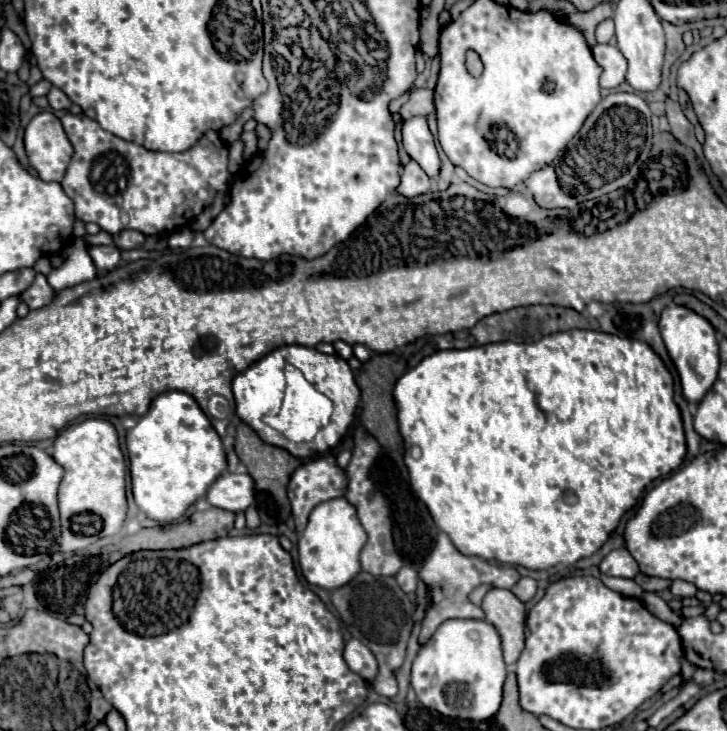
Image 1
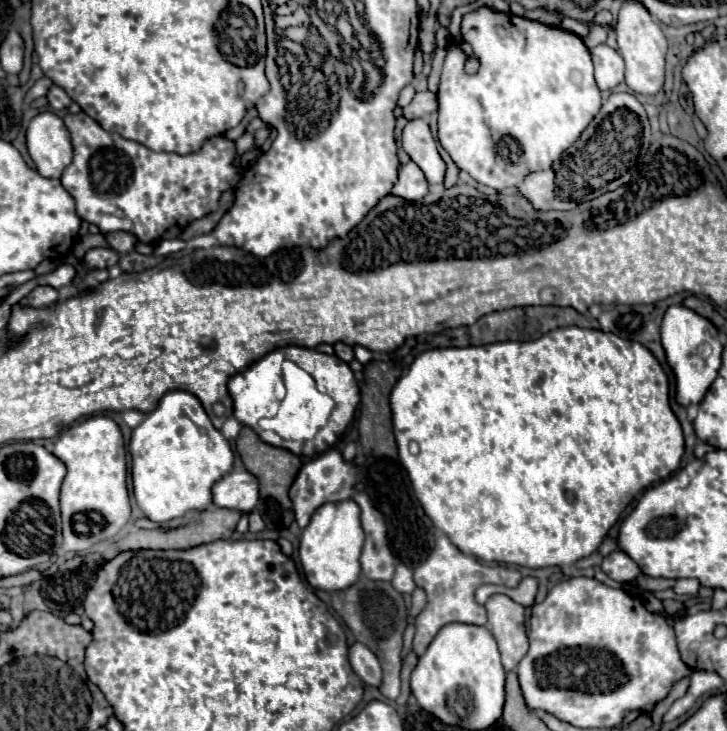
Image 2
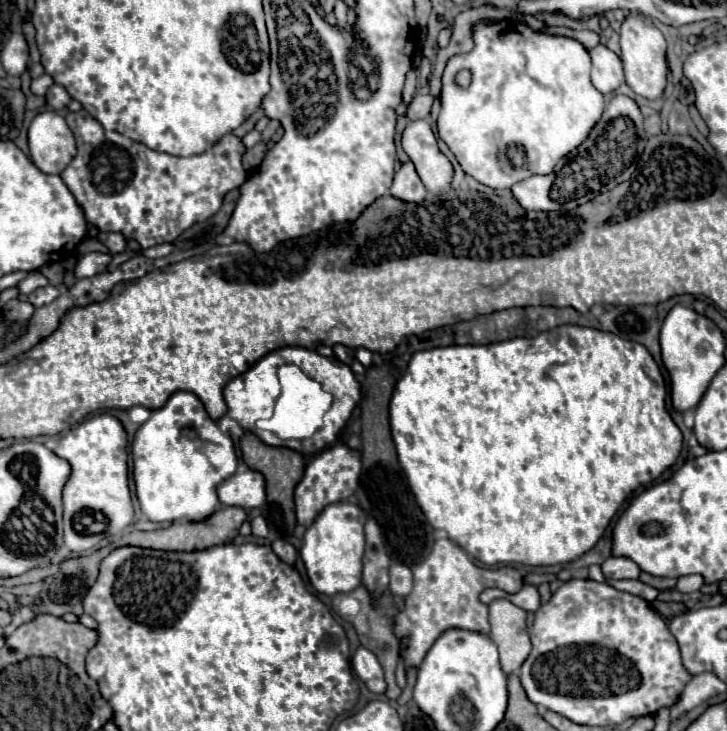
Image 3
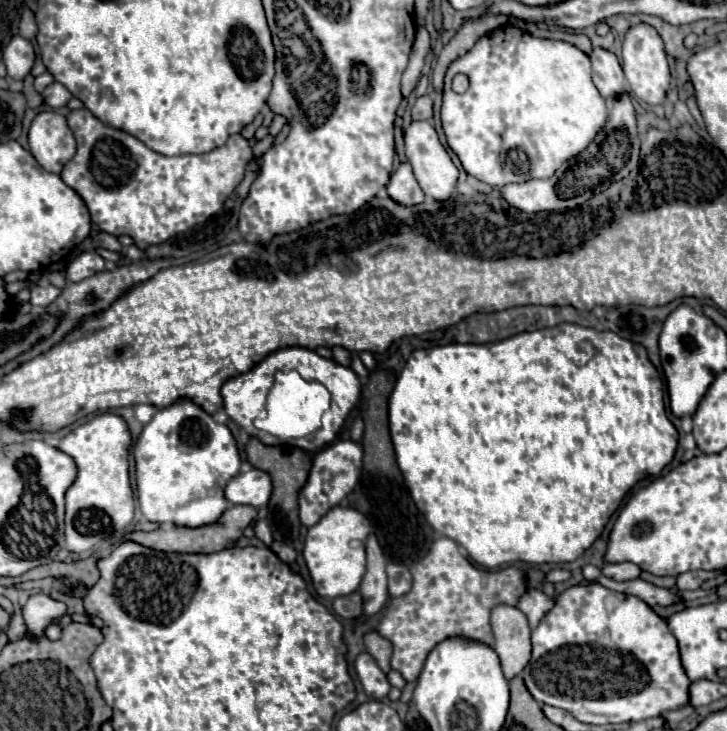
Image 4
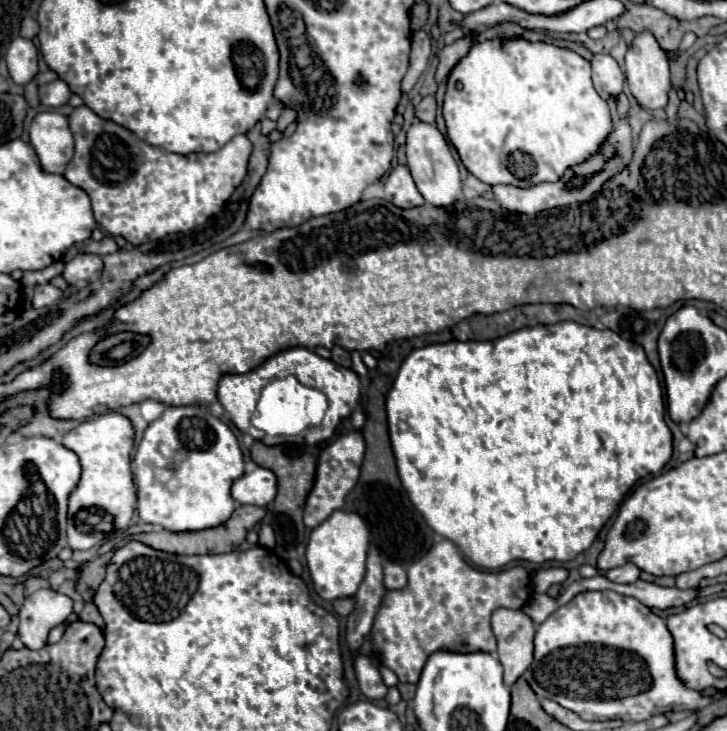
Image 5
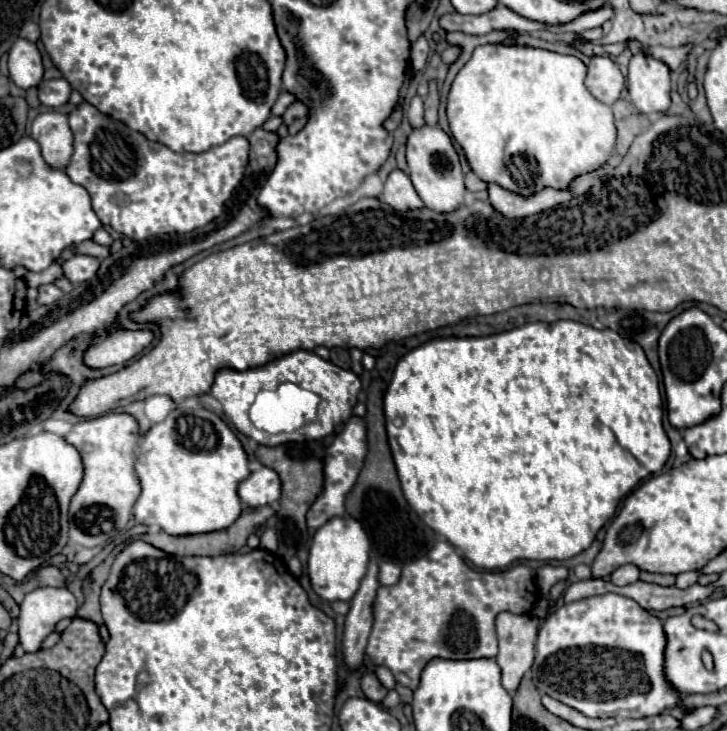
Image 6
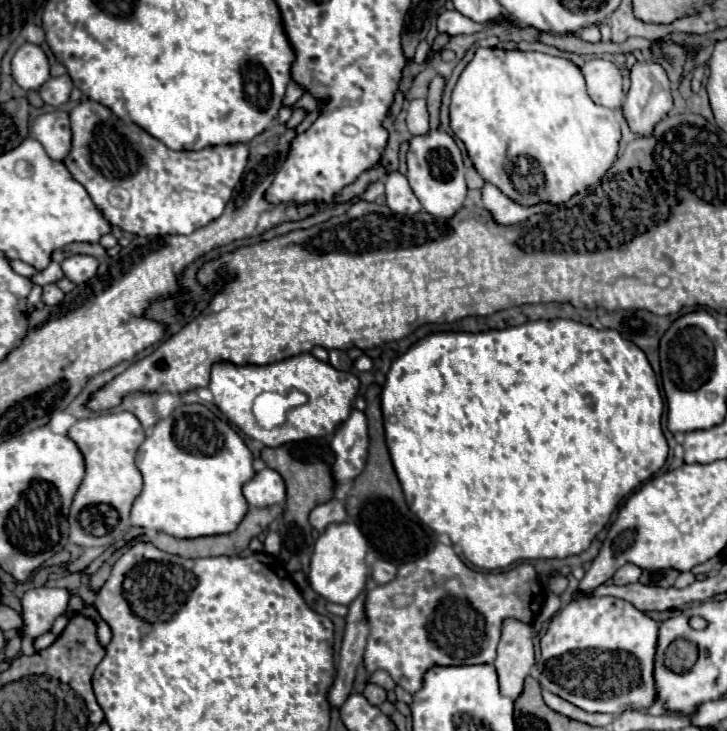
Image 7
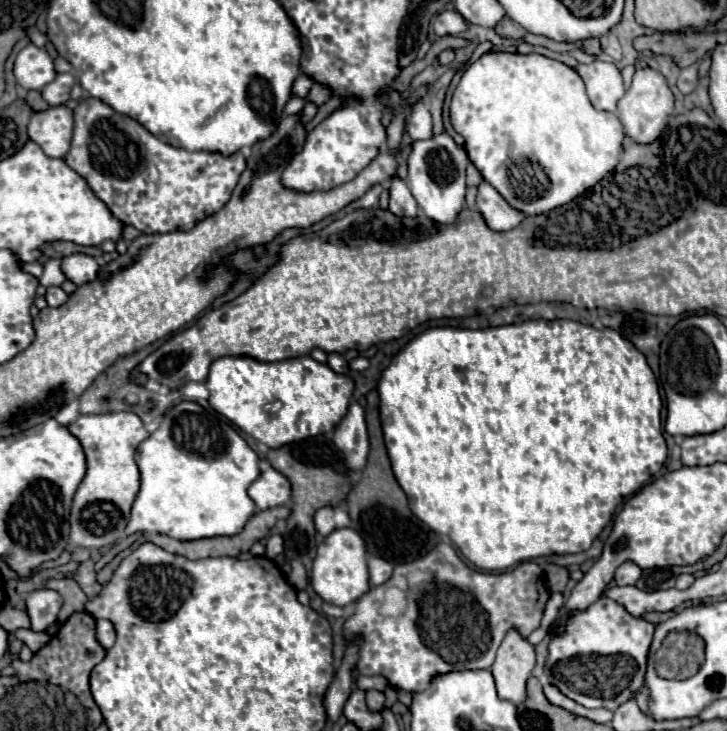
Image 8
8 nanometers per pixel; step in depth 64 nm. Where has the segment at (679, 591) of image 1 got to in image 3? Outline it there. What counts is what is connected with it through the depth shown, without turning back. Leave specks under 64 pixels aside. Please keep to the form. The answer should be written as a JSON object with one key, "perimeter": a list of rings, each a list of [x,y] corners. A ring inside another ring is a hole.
{"perimeter":[[[700,574],[682,576],[682,578],[678,578],[676,590],[680,590],[680,592],[696,592],[696,590],[700,590],[702,584],[704,584],[704,578]]]}

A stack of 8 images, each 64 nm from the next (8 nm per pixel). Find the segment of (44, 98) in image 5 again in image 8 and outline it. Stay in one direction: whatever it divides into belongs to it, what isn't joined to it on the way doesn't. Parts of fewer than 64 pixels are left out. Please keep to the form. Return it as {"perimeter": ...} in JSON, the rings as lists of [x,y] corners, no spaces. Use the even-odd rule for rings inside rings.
{"perimeter":[[[58,74],[58,76],[54,78],[54,82],[50,82],[50,84],[44,86],[42,96],[44,96],[44,100],[46,100],[50,106],[66,104],[68,98],[70,98],[72,84],[74,84],[74,76],[72,76],[72,74]]]}

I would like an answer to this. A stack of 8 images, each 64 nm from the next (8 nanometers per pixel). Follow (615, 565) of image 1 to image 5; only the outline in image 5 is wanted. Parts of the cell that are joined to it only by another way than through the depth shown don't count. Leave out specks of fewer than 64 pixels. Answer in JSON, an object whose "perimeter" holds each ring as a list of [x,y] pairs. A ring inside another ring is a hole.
{"perimeter":[[[624,564],[624,566],[618,566],[618,568],[612,568],[606,572],[606,578],[612,580],[612,582],[618,582],[618,584],[630,584],[630,582],[636,582],[640,576],[640,570],[634,566],[634,564]]]}

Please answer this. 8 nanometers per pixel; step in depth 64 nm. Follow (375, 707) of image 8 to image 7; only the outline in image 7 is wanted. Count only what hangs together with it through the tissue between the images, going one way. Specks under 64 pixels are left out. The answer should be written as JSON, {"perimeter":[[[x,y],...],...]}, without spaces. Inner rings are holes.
{"perimeter":[[[366,684],[364,696],[372,706],[380,706],[386,700],[386,690],[380,686],[374,686],[374,684]]]}

